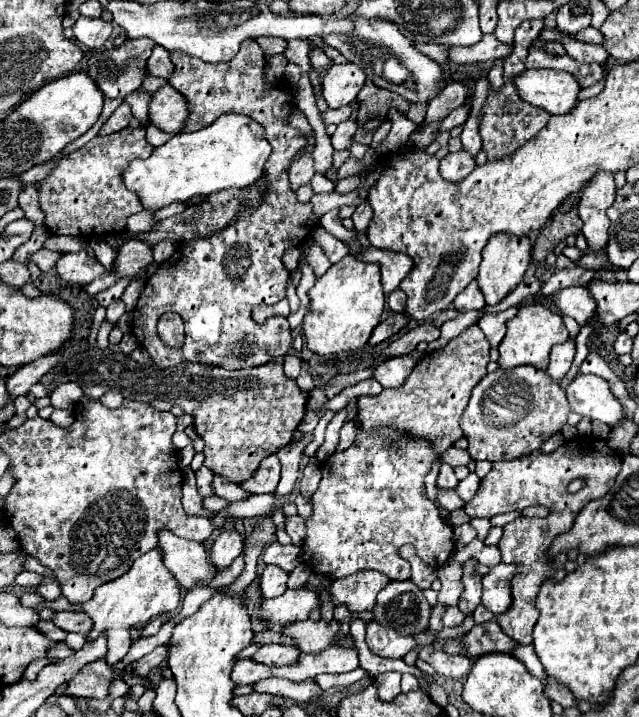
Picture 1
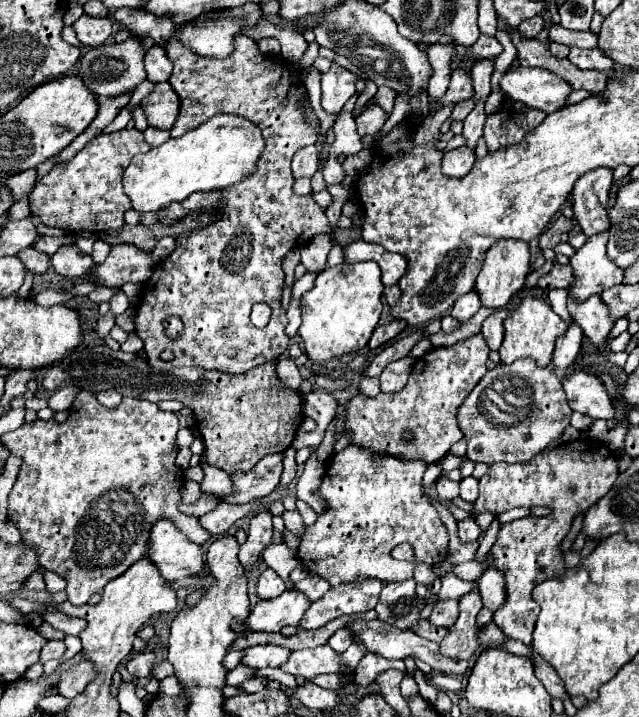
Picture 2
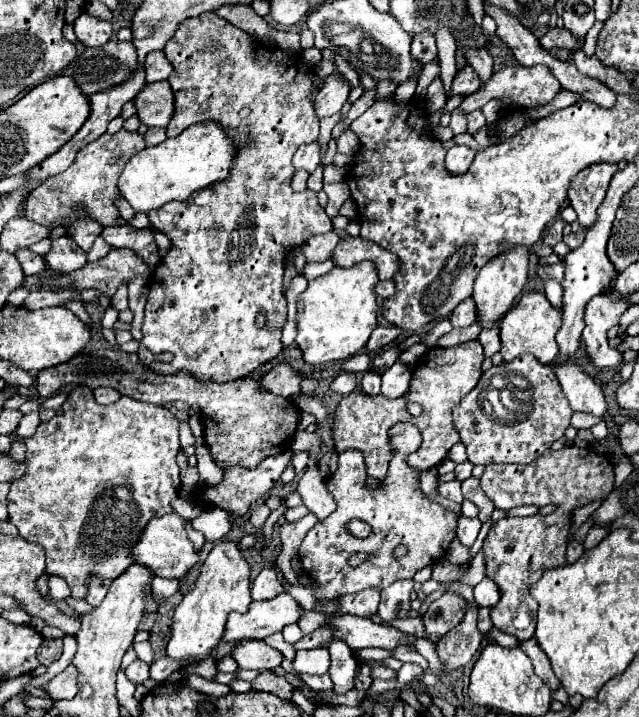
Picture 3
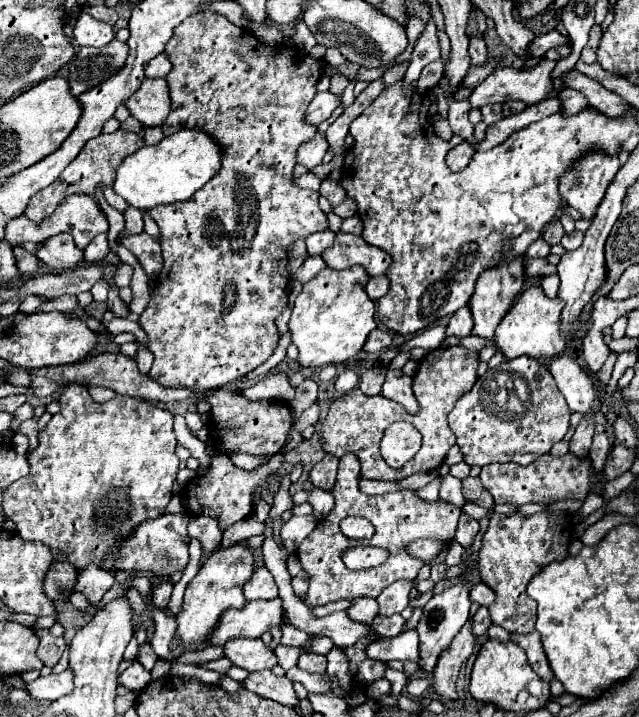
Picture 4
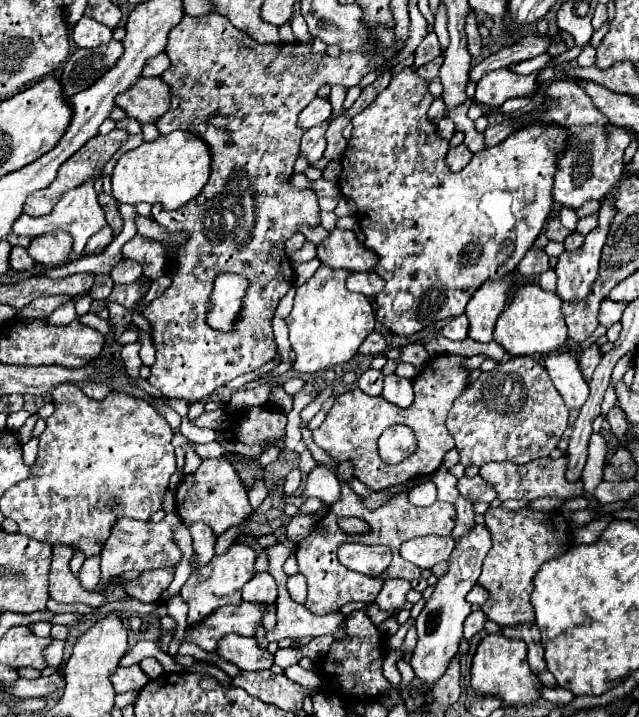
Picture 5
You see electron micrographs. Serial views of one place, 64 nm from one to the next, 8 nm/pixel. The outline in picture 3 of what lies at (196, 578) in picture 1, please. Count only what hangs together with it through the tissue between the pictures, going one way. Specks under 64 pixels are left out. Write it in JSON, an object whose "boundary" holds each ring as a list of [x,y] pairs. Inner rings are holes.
{"boundary":[[[166,514],[160,518],[152,518],[146,524],[140,540],[132,548],[134,564],[146,566],[148,570],[152,570],[156,576],[162,576],[162,578],[186,576],[198,564],[198,554],[194,552],[192,542],[188,540],[184,526],[186,526],[186,520],[178,514]]]}

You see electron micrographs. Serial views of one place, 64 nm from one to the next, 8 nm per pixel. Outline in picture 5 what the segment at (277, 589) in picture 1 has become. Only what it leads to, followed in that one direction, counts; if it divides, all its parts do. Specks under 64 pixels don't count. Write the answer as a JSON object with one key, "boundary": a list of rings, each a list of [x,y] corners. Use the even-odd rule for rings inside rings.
{"boundary":[[[262,572],[262,574],[256,574],[252,578],[252,582],[248,582],[244,588],[242,588],[242,600],[244,602],[252,602],[252,604],[258,604],[258,606],[266,606],[266,604],[272,604],[276,602],[276,582],[270,574]]]}

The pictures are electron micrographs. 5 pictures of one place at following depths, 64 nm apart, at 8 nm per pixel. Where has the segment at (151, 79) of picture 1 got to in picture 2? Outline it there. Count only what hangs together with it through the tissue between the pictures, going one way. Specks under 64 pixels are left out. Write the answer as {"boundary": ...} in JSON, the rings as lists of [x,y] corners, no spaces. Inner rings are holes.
{"boundary":[[[147,79],[139,84],[132,92],[132,96],[127,107],[130,110],[133,110],[138,104],[140,104],[143,97],[152,92],[152,90],[154,89],[154,84],[155,83],[150,82]]]}

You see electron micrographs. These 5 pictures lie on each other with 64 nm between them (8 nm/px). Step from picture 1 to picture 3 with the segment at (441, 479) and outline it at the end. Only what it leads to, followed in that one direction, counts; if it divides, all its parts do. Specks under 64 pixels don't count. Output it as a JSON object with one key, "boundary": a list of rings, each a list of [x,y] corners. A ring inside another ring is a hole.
{"boundary":[[[458,480],[440,484],[440,486],[438,486],[438,492],[440,492],[440,496],[444,496],[444,498],[456,502],[456,504],[462,504],[462,500],[464,500],[464,498],[462,498],[462,492],[460,492],[460,482],[458,482]]]}

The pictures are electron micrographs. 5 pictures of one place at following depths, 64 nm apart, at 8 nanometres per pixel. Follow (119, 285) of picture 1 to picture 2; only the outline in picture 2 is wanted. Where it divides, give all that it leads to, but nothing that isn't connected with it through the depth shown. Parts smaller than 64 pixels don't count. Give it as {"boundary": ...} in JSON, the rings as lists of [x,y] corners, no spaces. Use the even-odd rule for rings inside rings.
{"boundary":[[[94,288],[90,294],[88,294],[88,298],[92,300],[92,302],[96,302],[96,304],[102,304],[102,302],[110,302],[110,298],[116,294],[118,290],[110,290],[110,288]]]}

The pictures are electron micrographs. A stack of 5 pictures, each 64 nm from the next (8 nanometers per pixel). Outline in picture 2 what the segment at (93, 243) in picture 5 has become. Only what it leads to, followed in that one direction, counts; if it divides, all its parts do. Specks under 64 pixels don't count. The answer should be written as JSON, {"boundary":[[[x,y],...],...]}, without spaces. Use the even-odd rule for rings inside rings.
{"boundary":[[[96,238],[96,242],[94,242],[94,252],[92,252],[92,260],[96,260],[96,264],[100,264],[100,262],[104,262],[104,258],[108,256],[108,252],[110,252],[110,246],[108,246],[104,240]]]}

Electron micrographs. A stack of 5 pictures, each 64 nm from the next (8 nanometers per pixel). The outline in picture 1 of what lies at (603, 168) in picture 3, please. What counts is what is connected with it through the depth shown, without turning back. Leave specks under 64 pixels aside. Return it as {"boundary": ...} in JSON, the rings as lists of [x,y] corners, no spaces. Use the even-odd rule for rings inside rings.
{"boundary":[[[596,172],[592,180],[582,186],[578,200],[578,216],[582,218],[582,234],[588,240],[590,248],[606,248],[610,220],[606,210],[614,202],[614,176],[612,172]]]}

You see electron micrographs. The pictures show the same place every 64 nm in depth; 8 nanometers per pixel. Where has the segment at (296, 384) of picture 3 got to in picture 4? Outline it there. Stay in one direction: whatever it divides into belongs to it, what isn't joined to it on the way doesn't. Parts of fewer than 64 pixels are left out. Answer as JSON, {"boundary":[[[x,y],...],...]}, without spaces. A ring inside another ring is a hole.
{"boundary":[[[276,372],[260,380],[258,384],[240,390],[240,394],[248,400],[274,400],[280,398],[284,402],[290,402],[294,398],[294,388],[288,384],[288,376],[284,372]]]}

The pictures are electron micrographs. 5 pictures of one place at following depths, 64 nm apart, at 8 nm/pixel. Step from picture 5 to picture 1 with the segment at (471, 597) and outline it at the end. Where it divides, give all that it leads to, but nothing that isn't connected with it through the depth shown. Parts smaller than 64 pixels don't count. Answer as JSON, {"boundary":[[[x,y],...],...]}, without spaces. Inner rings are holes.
{"boundary":[[[498,564],[486,576],[482,576],[482,586],[484,586],[482,604],[494,616],[498,616],[500,612],[506,612],[508,606],[512,604],[510,580],[514,572],[516,568],[512,568],[512,564]]]}

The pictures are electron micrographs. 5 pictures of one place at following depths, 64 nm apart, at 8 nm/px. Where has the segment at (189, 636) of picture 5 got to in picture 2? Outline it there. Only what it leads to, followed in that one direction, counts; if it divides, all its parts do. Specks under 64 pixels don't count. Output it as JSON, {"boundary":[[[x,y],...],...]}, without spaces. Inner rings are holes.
{"boundary":[[[296,590],[284,592],[272,600],[258,600],[244,622],[232,620],[232,630],[236,634],[280,632],[284,626],[298,626],[308,606],[310,600]]]}

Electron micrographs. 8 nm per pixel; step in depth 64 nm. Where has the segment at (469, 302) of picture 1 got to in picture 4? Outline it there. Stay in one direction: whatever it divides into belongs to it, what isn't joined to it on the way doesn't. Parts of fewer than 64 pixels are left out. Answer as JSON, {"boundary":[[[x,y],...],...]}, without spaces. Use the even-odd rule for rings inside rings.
{"boundary":[[[468,306],[460,312],[456,312],[448,326],[446,326],[446,336],[456,336],[456,338],[464,338],[464,336],[470,336],[470,330],[472,330],[472,316],[468,312]]]}

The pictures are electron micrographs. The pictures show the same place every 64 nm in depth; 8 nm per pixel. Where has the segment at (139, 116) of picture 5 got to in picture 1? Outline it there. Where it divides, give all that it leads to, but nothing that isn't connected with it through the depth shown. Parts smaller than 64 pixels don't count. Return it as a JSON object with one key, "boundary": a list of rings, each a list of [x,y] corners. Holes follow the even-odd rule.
{"boundary":[[[164,84],[158,92],[152,94],[148,106],[150,124],[164,132],[180,132],[184,128],[184,120],[188,118],[188,104],[170,84]]]}

